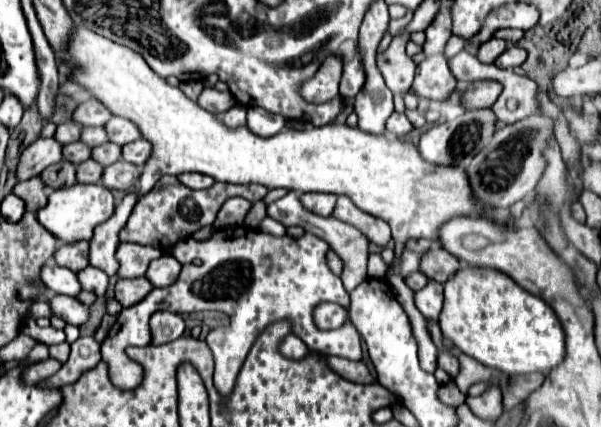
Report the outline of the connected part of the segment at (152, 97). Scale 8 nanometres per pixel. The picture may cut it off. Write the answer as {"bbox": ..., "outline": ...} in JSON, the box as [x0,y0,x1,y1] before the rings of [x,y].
{"bbox":[56,25,516,255],"outline":[[[76,25],[72,31],[72,39],[68,39],[68,51],[64,51],[64,59],[56,57],[58,63],[58,73],[62,79],[70,79],[78,85],[86,85],[90,97],[98,99],[104,103],[104,107],[116,115],[130,119],[142,137],[152,143],[152,153],[148,161],[142,167],[140,175],[140,187],[136,189],[140,197],[148,193],[162,175],[180,175],[184,171],[196,171],[210,175],[216,181],[224,183],[258,183],[268,189],[284,187],[292,189],[298,193],[306,191],[322,191],[322,193],[334,193],[334,195],[346,195],[352,199],[356,207],[362,211],[384,219],[390,229],[392,229],[392,239],[396,241],[396,255],[402,253],[404,241],[414,237],[424,237],[438,241],[440,229],[446,221],[454,217],[488,217],[488,219],[498,219],[504,225],[516,227],[516,221],[508,217],[496,217],[490,207],[482,205],[474,195],[470,187],[470,179],[464,167],[444,167],[444,165],[434,165],[428,163],[420,157],[420,151],[414,143],[386,137],[386,135],[372,135],[364,133],[358,127],[348,127],[348,125],[324,125],[324,127],[312,127],[308,125],[304,131],[302,129],[284,129],[278,135],[270,139],[262,139],[248,131],[246,127],[238,129],[228,129],[216,115],[204,111],[200,105],[192,103],[178,87],[166,83],[160,75],[156,75],[144,57],[130,47],[124,47],[120,43],[114,43],[106,37],[100,37],[98,33]]]}

